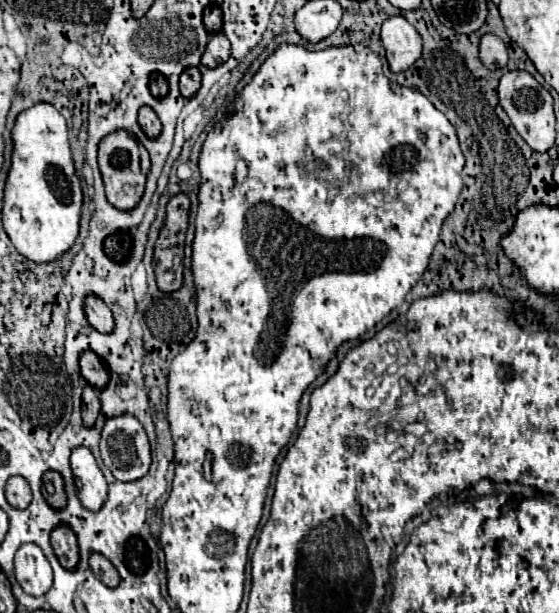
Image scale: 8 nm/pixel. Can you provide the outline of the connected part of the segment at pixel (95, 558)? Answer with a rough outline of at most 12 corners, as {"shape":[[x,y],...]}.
{"shape":[[90,553],[90,569],[104,585],[120,583],[116,567],[102,553]]}

